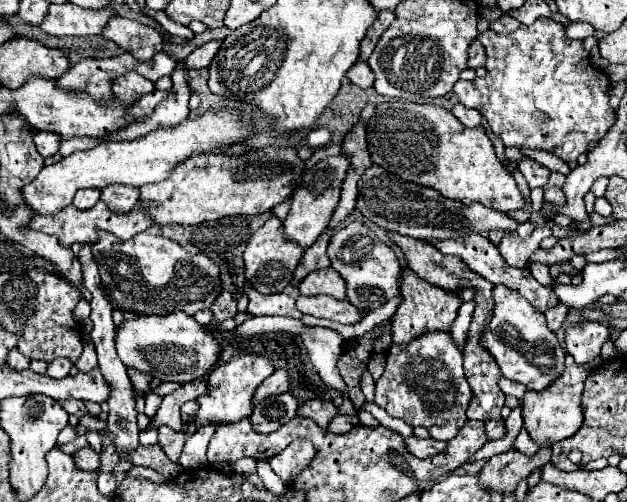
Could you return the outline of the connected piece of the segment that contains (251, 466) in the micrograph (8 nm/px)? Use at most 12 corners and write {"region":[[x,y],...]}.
{"region":[[244,457],[232,464],[239,474],[257,472],[257,461]]}

